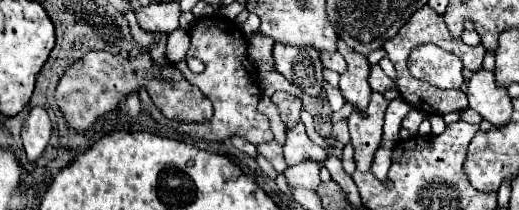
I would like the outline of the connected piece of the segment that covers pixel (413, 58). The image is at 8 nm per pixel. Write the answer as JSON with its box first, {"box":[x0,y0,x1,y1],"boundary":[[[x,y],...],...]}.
{"box":[409,45,463,89],"boundary":[[[421,45],[409,55],[409,71],[413,77],[427,81],[439,89],[463,87],[461,59],[437,45]]]}

